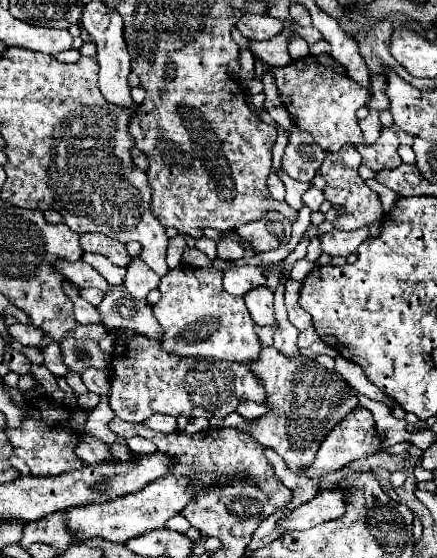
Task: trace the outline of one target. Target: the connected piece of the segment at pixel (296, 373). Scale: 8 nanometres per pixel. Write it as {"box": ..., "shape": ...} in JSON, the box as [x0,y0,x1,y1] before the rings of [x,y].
{"box":[211,347,357,473],"shape":[[[275,347],[261,349],[259,359],[249,365],[253,373],[263,381],[267,391],[269,413],[261,419],[249,421],[237,412],[230,413],[225,419],[211,419],[211,427],[235,427],[239,431],[255,437],[263,447],[273,449],[283,457],[287,467],[293,473],[309,467],[315,459],[315,453],[329,433],[347,413],[357,409],[357,397],[349,393],[349,385],[337,373],[327,373],[319,363],[307,361],[305,355],[285,357]]]}

